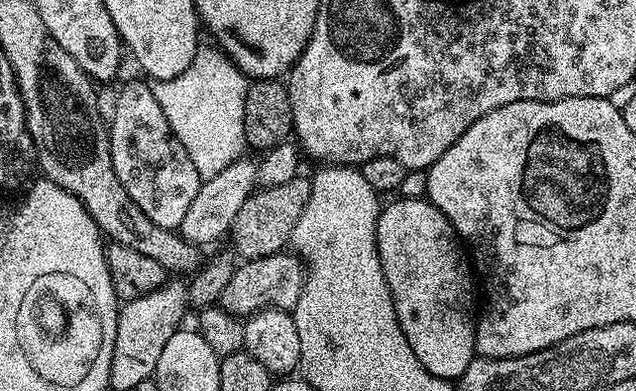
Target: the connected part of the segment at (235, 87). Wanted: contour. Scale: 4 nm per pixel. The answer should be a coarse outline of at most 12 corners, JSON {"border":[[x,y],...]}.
{"border":[[219,47],[151,85],[201,181],[246,152],[249,77]]}

